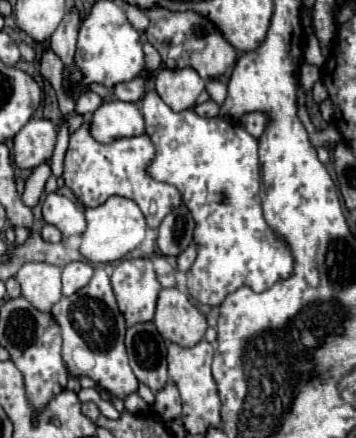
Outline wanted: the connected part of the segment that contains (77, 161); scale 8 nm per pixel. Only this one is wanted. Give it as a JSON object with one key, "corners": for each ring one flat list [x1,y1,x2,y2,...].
{"corners":[[84,124,82,128,78,128,76,132,70,134,70,146,68,146,68,152,64,158,64,174,62,176,66,180,66,186,70,190,74,190,74,194,84,202,84,206,100,206,106,202,106,198,110,198,110,194,134,200,138,204,138,208,142,210,144,218,148,220,148,228,156,230,160,226,160,222,164,220,164,216,168,216,172,210,176,210,176,206,182,204,182,198,174,186,156,182,146,174,146,164,152,158,154,158,154,146,146,134,134,136,134,138,120,138,120,140,114,140,110,144,100,144,90,136,88,124]]}

